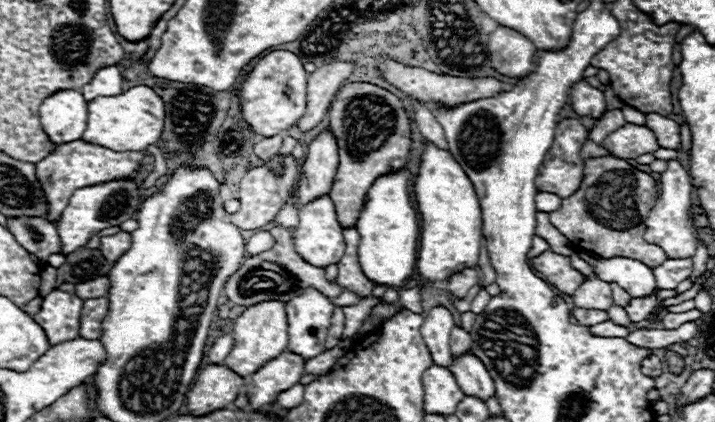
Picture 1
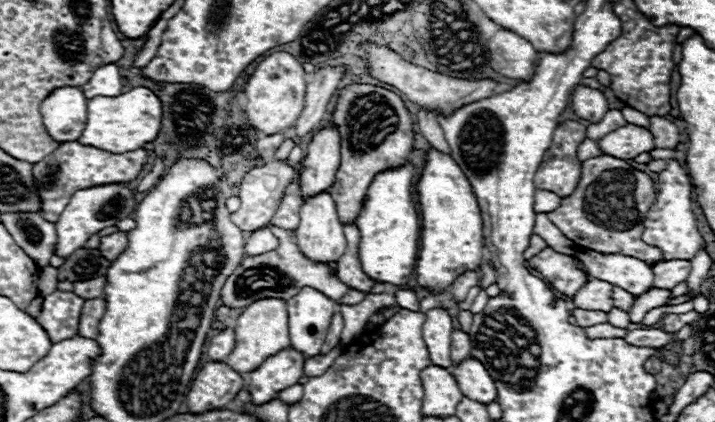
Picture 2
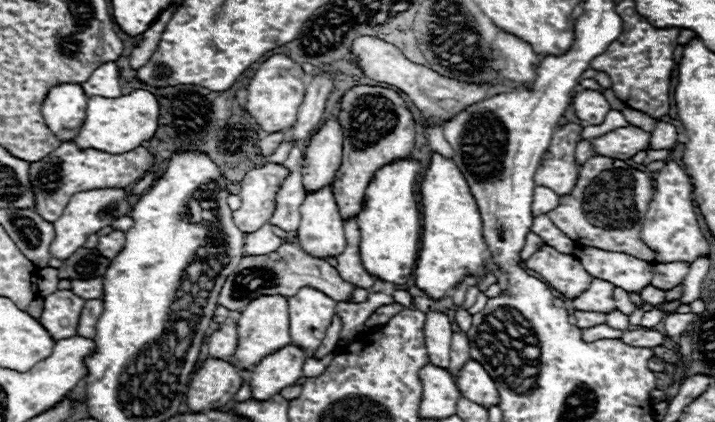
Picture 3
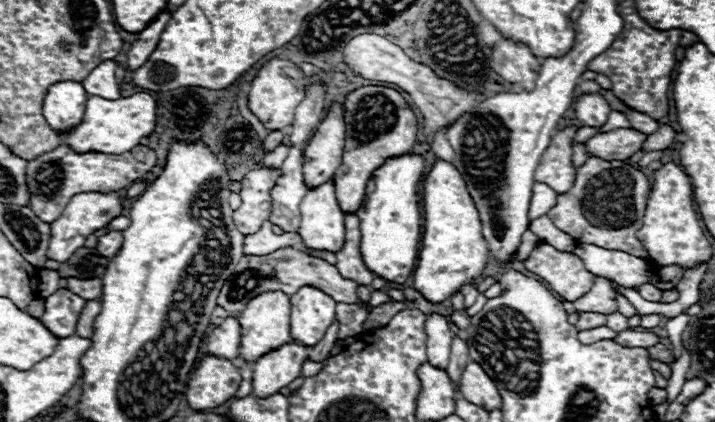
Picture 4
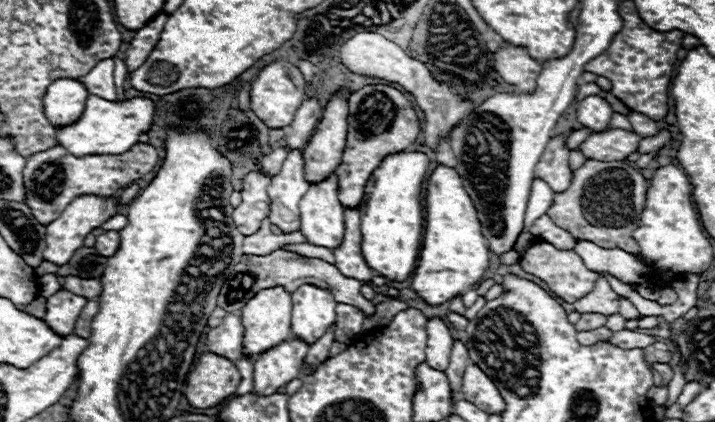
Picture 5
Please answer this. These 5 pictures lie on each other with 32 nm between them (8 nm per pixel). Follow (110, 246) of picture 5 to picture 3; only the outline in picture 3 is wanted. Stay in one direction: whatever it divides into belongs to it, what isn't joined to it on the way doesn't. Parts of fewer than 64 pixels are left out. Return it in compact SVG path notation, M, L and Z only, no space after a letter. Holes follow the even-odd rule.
M114 230L112 234L100 238L100 242L98 242L98 252L100 252L104 258L110 258L110 260L112 260L112 258L116 258L116 256L122 252L124 244L126 244L124 232Z

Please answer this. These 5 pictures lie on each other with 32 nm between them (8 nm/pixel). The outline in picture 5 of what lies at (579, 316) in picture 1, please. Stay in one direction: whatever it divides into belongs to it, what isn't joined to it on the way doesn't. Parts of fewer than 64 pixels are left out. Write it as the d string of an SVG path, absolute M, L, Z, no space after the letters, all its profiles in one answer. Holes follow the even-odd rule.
M582 314L580 320L574 324L578 332L582 330L594 330L594 328L600 328L606 324L606 316L602 314Z

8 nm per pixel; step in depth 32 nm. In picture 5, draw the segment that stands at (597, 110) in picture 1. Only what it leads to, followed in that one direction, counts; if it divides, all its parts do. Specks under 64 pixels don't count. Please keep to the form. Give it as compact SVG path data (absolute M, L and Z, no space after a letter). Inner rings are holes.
M586 96L584 100L580 100L576 104L576 116L582 122L582 126L586 126L594 132L604 132L610 122L612 108L600 96Z

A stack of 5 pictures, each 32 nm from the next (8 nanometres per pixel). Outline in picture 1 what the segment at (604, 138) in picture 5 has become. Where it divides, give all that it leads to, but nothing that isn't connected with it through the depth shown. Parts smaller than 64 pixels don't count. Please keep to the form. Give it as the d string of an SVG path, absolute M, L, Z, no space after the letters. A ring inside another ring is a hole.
M626 124L606 136L604 148L608 148L618 158L638 158L642 154L654 154L662 146L648 126Z

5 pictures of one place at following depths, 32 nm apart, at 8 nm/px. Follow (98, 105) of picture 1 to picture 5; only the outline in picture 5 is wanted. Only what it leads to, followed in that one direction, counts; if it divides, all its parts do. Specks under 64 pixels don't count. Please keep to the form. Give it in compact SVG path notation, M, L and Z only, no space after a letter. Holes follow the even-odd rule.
M90 96L86 100L86 108L80 122L76 126L56 128L56 138L60 146L66 146L74 156L122 154L138 142L140 134L146 134L152 128L152 116L154 102L146 96L136 96L122 102L110 102L98 96Z

